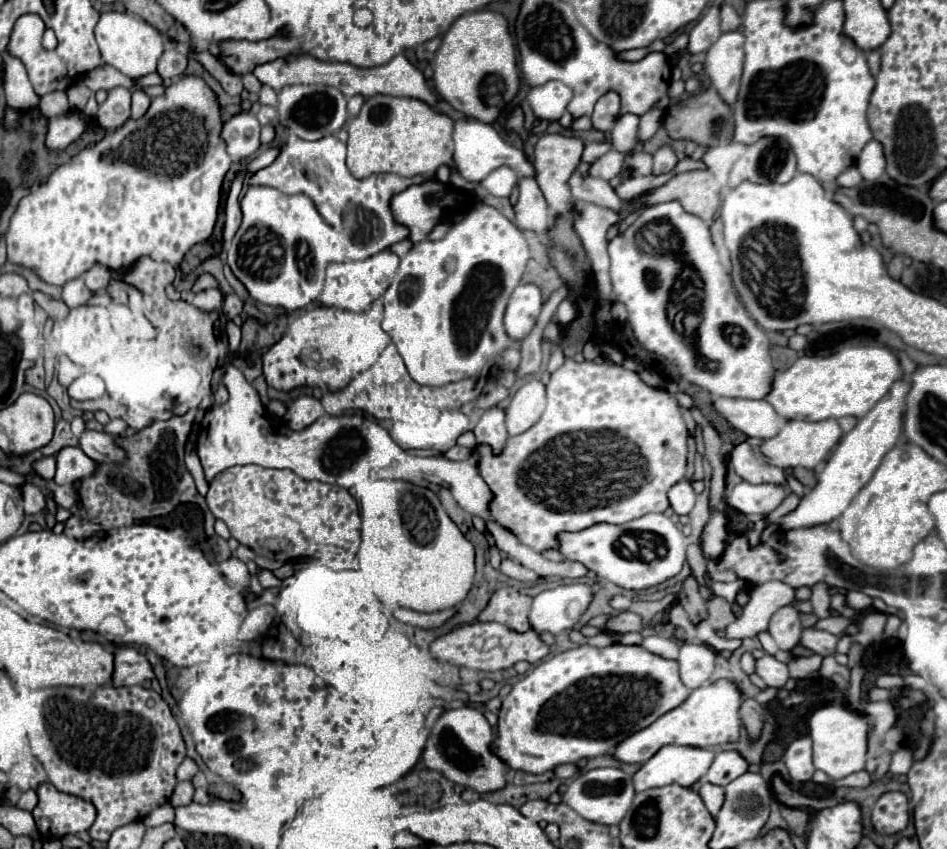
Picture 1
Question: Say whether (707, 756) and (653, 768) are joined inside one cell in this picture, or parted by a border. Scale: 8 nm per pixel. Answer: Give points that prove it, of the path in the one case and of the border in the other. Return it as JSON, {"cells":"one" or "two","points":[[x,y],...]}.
{"cells":"one","points":[[680,759]]}

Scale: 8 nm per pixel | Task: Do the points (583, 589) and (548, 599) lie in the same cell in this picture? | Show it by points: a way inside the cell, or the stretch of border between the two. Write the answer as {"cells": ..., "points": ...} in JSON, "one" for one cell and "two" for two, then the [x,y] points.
{"cells":"one","points":[[565,594]]}

